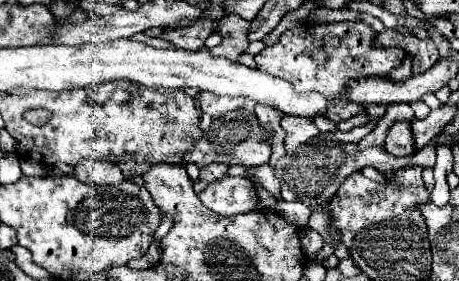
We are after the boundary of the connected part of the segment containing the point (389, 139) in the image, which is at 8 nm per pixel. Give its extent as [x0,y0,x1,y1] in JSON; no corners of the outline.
[386,120,414,156]

